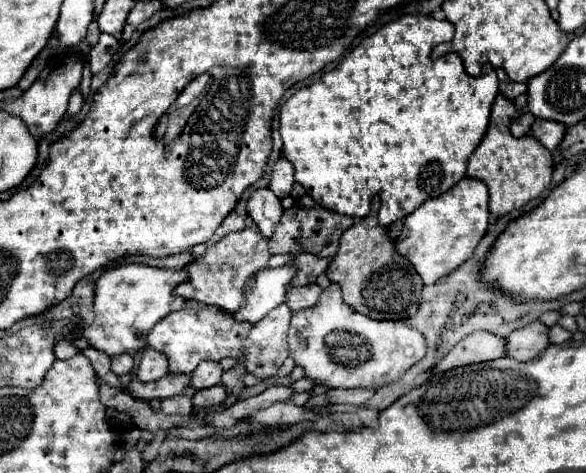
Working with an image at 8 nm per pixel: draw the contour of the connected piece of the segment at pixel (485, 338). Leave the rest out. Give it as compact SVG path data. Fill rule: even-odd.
M475 331L461 339L451 353L441 359L435 365L435 373L455 369L461 365L471 365L471 363L481 363L481 361L491 361L497 357L505 357L505 339L491 333L491 331Z

